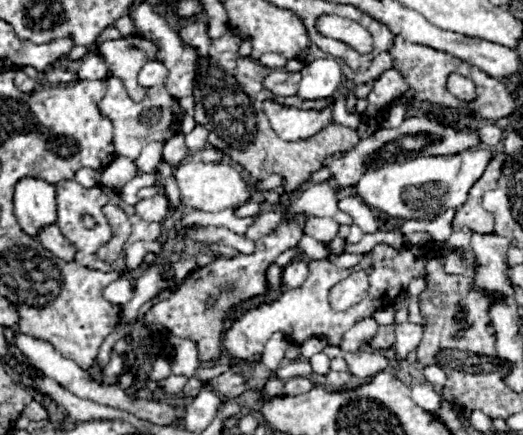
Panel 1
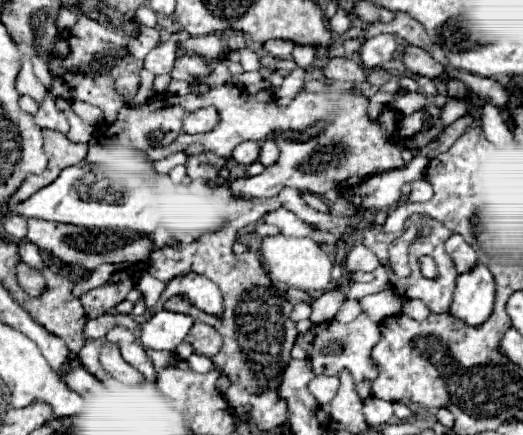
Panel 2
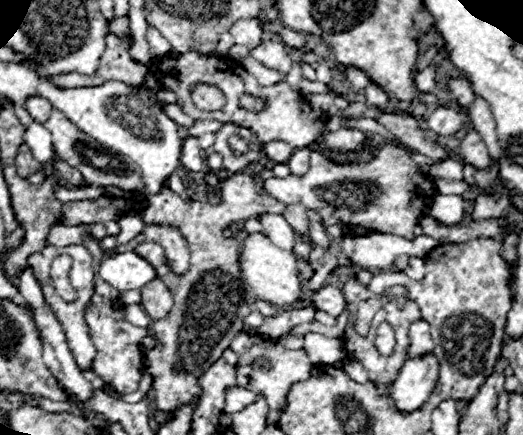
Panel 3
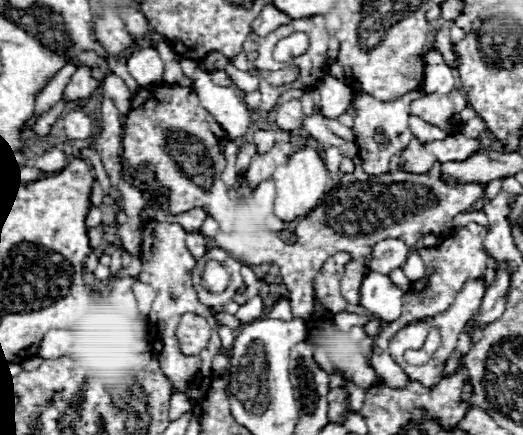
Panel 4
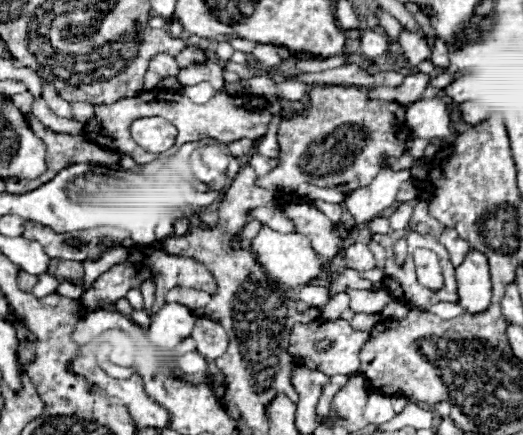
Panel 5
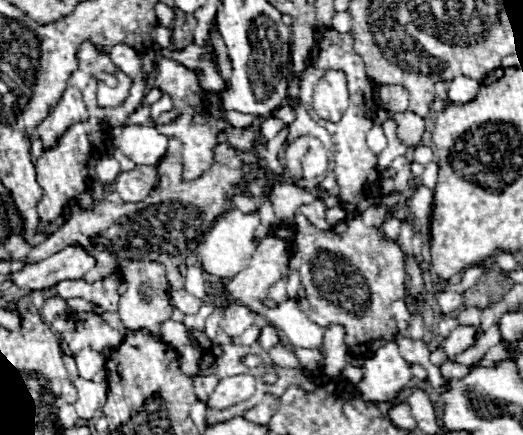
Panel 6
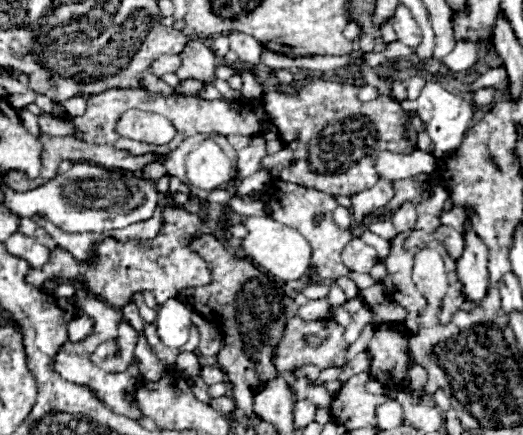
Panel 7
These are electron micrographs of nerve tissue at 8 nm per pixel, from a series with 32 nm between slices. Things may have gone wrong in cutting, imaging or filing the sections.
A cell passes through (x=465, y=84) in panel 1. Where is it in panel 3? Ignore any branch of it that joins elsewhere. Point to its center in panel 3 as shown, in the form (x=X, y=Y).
(x=26, y=166)

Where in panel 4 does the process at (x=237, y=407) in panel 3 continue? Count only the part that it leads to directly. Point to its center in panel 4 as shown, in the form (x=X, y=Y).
(x=420, y=127)

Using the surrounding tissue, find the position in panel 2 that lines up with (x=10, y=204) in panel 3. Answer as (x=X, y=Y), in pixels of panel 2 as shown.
(x=33, y=324)

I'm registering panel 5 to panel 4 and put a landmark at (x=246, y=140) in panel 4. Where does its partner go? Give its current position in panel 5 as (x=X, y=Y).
(x=340, y=211)

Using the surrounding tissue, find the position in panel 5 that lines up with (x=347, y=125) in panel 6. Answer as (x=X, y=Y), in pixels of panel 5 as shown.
(x=182, y=120)

